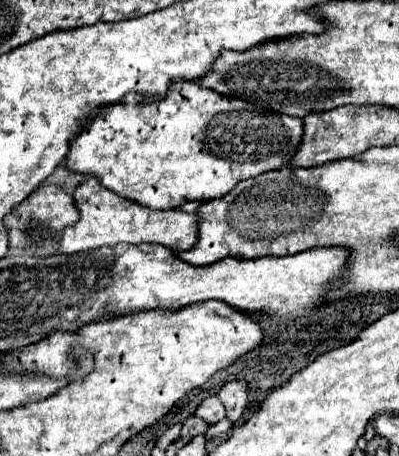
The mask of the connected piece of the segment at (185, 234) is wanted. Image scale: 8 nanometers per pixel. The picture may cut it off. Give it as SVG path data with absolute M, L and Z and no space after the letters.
M87 177L73 193L79 209L79 221L61 231L57 253L81 253L99 247L113 247L117 243L161 243L175 251L187 251L197 241L197 217L179 209L155 211L133 201L125 201L121 195L105 189L97 179Z

